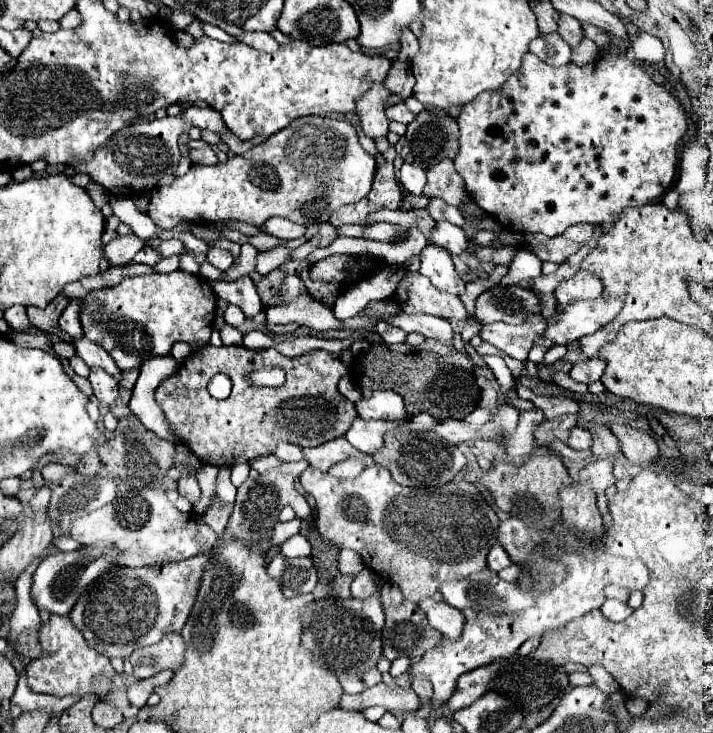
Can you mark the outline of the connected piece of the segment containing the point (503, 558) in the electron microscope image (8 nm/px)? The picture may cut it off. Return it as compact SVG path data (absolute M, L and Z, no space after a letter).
M497 542L491 546L489 554L487 554L487 566L493 570L493 572L499 572L503 568L507 568L511 564L511 558L507 556L507 552L503 550L503 546Z

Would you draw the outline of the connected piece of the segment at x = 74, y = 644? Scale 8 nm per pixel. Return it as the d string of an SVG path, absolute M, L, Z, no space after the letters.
M53 614L49 618L47 624L43 624L43 628L39 630L39 642L43 646L43 650L47 650L49 654L45 658L33 660L27 666L27 684L33 692L37 694L51 694L51 696L85 696L91 692L91 684L93 678L99 674L111 674L113 676L113 692L119 690L121 684L121 676L111 668L109 658L105 658L103 654L99 654L97 650L93 650L83 634L75 628L75 624L71 624L69 616L57 616Z

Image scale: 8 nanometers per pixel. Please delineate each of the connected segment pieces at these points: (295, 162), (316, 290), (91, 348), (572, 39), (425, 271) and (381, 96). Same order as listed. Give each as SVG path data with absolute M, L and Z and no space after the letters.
M305 116L291 122L287 128L283 128L283 132L269 136L263 144L255 146L243 156L231 156L227 162L219 162L215 166L193 164L191 170L185 176L177 178L171 186L153 188L149 216L159 228L165 230L171 230L183 218L195 224L239 220L253 226L263 226L267 218L281 216L303 226L321 224L329 222L331 212L339 206L353 204L371 192L375 168L375 160L361 148L353 124L341 118Z
M303 268L299 276L309 290L309 293L313 295L316 300L324 304L334 305L338 295L340 294L340 290L336 286L326 282L312 281L306 268Z
M79 338L73 340L73 346L77 350L77 356L81 356L85 360L87 366L101 366L103 370L107 370L115 380L121 378L121 370L117 368L117 364L111 360L111 356L99 348L99 344L87 340L87 338Z
M561 14L559 16L559 22L557 22L557 32L563 36L563 40L573 48L579 44L579 40L583 38L583 28L581 28L581 22L567 16L567 14Z
M427 244L427 248L423 250L423 258L421 258L421 274L427 276L433 282L433 286L443 292L457 294L457 296L465 292L466 283L455 272L449 252L443 250L441 246Z
M379 82L357 104L355 114L361 120L361 128L373 140L387 134L389 120L385 116L385 110L387 110L387 98L389 96L391 96L391 90L387 90L387 86L383 82Z

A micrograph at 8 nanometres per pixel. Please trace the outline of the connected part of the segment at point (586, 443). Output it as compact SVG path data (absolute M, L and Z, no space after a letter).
M575 426L571 430L571 436L565 440L565 444L573 450L587 450L591 446L591 434L587 428L581 428L581 426Z

